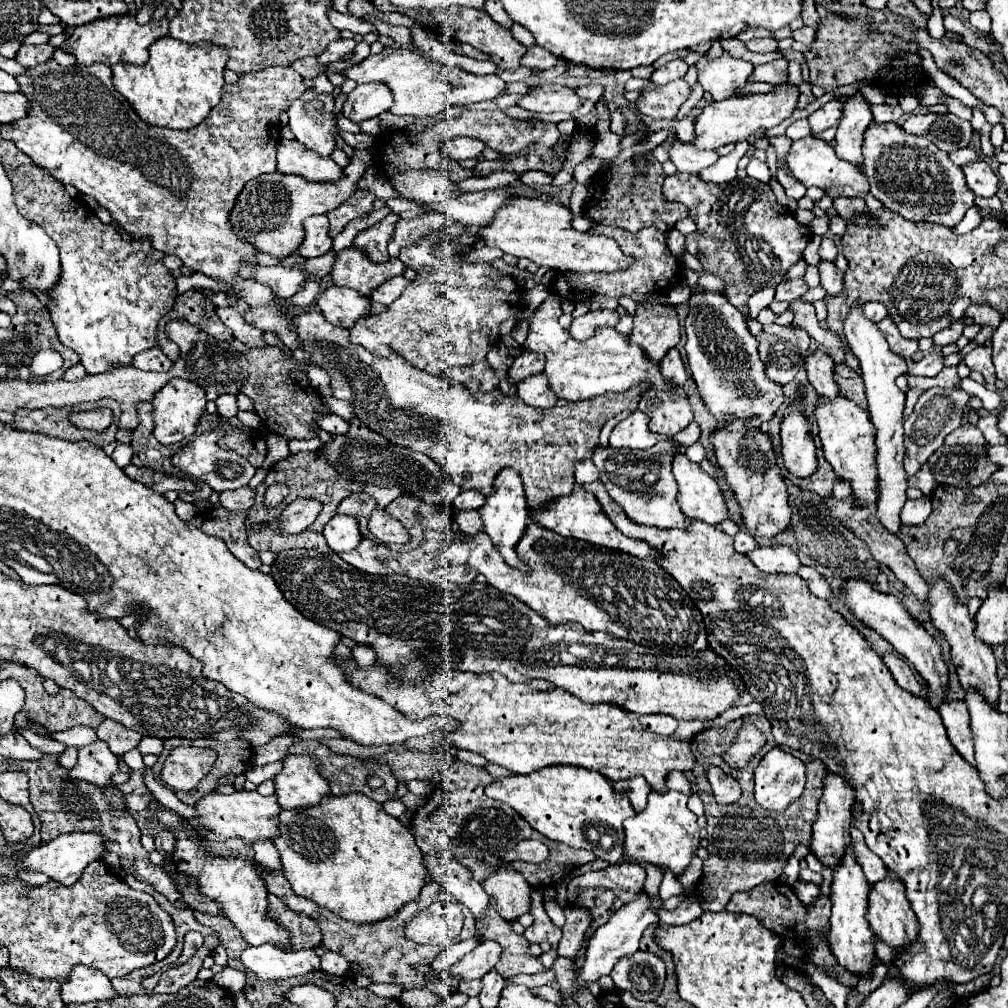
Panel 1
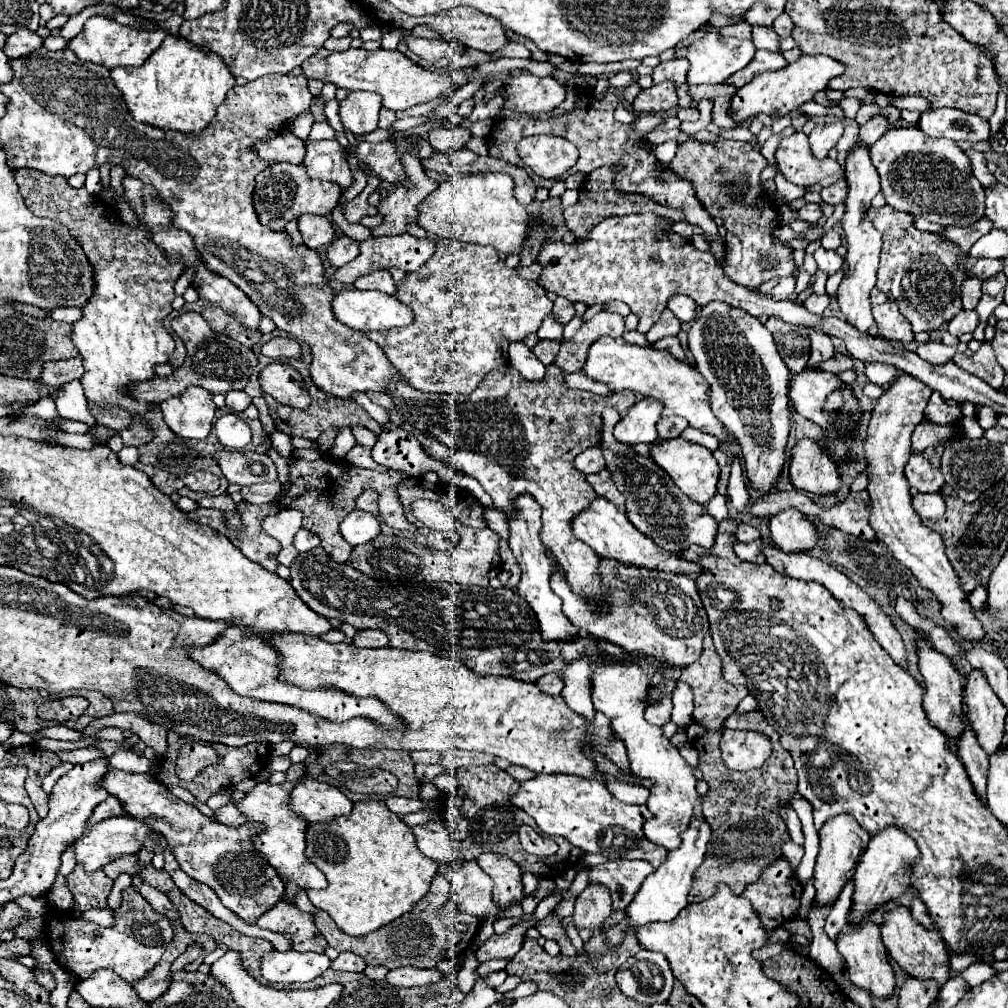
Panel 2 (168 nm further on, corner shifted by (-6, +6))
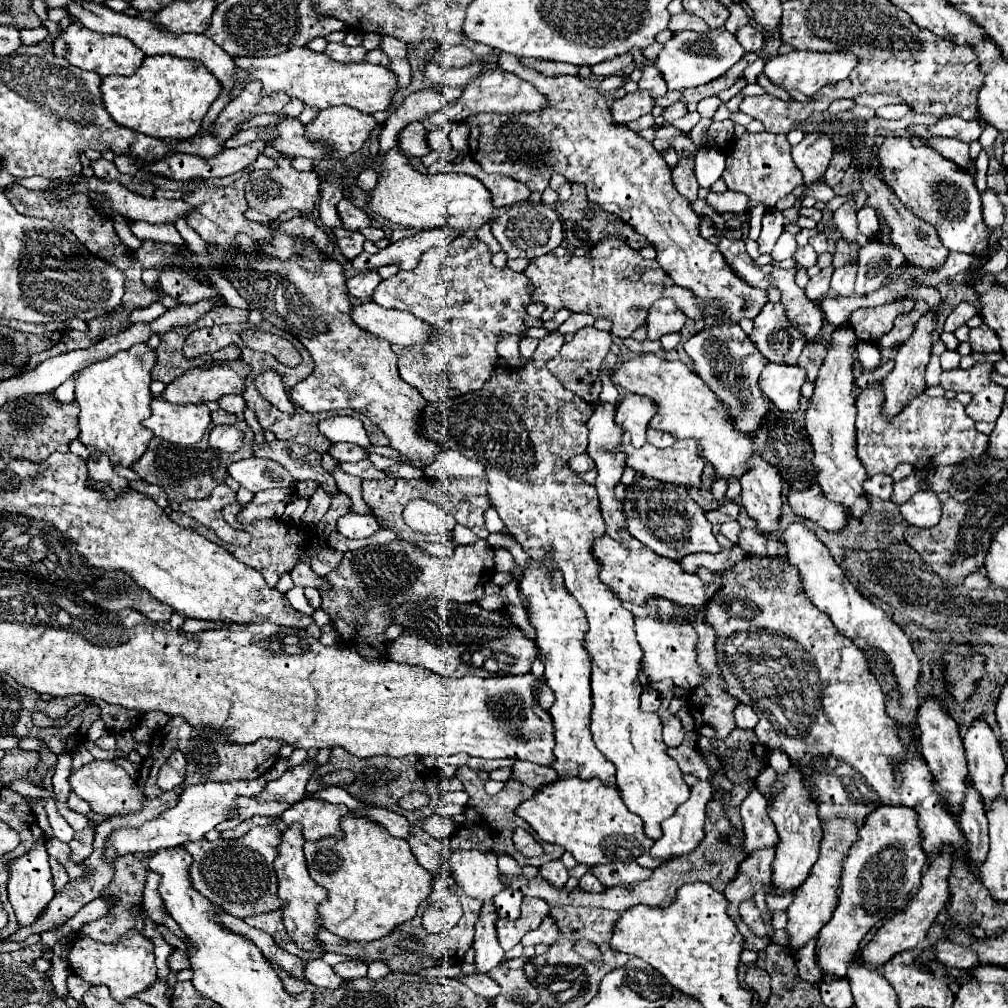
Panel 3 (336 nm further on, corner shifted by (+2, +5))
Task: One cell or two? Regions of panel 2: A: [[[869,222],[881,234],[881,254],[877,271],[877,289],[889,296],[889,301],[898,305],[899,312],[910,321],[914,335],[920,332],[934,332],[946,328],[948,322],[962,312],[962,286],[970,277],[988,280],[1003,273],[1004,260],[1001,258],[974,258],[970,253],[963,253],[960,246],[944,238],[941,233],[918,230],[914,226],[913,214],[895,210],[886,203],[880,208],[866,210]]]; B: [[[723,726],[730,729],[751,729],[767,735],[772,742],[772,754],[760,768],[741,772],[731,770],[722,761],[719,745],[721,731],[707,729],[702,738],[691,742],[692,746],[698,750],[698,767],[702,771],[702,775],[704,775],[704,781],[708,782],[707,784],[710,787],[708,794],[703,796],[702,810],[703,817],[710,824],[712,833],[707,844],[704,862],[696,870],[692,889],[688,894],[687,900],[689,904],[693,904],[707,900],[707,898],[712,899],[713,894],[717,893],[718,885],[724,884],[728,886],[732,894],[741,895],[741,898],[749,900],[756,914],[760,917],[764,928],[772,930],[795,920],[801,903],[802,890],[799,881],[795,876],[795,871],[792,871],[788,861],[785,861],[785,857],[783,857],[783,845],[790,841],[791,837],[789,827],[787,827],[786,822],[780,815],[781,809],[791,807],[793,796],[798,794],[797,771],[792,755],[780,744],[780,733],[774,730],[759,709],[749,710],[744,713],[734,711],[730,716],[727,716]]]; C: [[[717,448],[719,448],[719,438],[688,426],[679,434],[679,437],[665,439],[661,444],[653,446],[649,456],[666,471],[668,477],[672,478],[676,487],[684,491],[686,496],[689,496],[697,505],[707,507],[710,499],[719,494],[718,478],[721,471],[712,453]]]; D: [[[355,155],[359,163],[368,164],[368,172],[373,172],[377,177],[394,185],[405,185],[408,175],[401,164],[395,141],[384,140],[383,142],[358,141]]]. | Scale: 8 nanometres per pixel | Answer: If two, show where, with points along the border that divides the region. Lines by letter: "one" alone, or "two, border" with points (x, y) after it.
A: one
B: two, border (782, 857), (778, 857), (756, 881), (749, 883), (742, 890), (741, 895)
C: two, border (679, 437), (700, 443), (711, 451)
D: one

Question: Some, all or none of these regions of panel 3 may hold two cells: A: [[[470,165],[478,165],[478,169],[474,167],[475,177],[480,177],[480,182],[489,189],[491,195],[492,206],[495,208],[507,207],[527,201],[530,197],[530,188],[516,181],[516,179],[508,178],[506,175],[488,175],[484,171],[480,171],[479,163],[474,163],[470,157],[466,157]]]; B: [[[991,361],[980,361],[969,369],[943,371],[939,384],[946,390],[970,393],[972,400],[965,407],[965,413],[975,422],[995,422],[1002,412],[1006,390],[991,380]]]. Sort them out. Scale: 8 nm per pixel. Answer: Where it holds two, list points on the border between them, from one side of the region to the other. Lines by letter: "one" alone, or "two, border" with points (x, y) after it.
A: one
B: one

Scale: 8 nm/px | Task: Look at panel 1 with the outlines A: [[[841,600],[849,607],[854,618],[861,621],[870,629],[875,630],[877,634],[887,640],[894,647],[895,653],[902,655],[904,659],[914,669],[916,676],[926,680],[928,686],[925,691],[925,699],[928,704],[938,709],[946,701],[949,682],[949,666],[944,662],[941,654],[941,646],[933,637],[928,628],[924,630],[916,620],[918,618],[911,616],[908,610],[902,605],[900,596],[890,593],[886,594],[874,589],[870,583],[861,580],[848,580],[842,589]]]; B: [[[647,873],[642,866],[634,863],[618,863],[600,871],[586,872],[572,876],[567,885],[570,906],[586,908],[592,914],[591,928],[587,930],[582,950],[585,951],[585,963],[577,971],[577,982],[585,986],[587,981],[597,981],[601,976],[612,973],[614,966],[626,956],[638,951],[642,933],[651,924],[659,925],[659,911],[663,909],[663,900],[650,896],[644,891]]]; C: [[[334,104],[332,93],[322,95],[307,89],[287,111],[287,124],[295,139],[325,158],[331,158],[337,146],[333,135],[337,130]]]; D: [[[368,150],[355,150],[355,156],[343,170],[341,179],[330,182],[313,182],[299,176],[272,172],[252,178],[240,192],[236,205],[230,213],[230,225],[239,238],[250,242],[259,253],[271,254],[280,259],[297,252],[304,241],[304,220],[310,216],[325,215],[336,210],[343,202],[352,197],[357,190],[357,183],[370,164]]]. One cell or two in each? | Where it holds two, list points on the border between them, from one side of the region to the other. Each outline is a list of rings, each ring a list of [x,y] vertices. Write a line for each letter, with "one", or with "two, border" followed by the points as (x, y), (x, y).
A: one
B: two, border (643, 889), (632, 900), (624, 903), (591, 934), (584, 950)
C: one
D: one

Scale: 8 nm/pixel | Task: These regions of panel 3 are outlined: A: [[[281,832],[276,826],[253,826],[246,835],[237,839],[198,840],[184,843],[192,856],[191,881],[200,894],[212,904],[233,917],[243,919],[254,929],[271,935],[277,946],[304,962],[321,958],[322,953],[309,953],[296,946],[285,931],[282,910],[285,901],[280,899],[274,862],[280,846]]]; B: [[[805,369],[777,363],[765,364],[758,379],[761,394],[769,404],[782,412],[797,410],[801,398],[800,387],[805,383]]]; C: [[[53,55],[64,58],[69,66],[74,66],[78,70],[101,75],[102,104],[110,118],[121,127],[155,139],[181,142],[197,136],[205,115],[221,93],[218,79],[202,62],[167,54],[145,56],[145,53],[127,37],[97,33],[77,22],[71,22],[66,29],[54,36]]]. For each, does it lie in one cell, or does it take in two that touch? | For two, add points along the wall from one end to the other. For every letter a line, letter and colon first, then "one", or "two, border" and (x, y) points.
A: two, border (280, 910), (275, 909), (248, 915), (243, 919)
B: one
C: two, border (145, 56), (132, 74), (127, 76), (108, 74), (101, 78)

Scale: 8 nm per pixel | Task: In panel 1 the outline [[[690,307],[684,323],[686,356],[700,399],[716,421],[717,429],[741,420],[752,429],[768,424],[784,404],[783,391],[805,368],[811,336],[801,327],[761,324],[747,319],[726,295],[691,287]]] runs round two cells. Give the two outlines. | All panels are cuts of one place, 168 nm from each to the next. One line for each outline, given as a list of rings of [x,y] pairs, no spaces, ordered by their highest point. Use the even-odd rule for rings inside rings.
[[[698,285],[692,286],[691,292],[687,303],[690,310],[684,323],[684,348],[700,399],[714,417],[717,429],[726,428],[735,420],[741,420],[752,429],[760,429],[784,404],[785,387],[766,375],[766,366],[759,356],[759,343],[750,333],[747,315],[742,315],[726,295],[704,292]]]
[[[747,319],[747,321],[750,333],[758,340],[760,360],[766,366],[768,378],[784,387],[788,387],[787,384],[792,385],[796,374],[805,368],[806,357],[811,353],[811,336],[801,327],[780,326],[780,324],[776,323],[764,325],[757,319]]]

